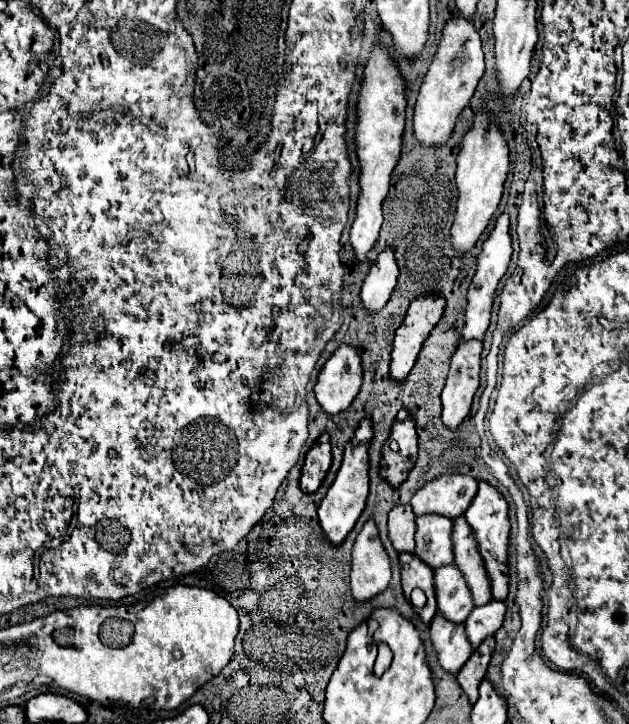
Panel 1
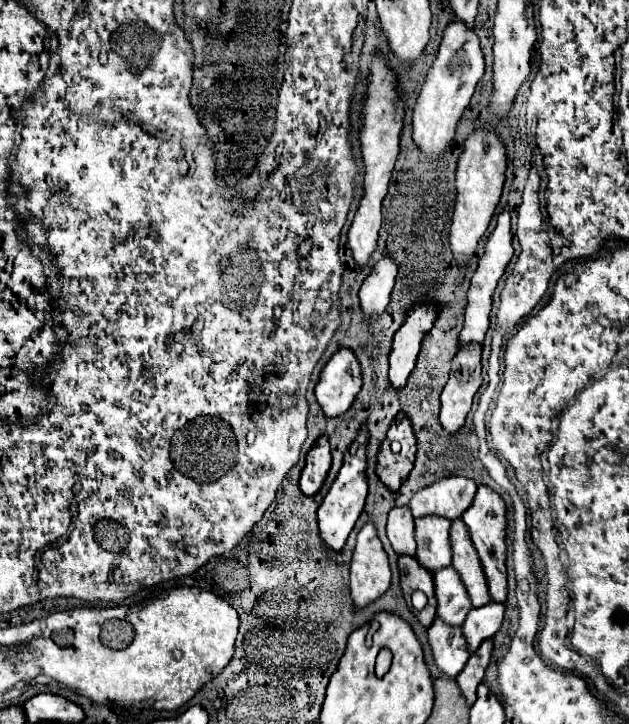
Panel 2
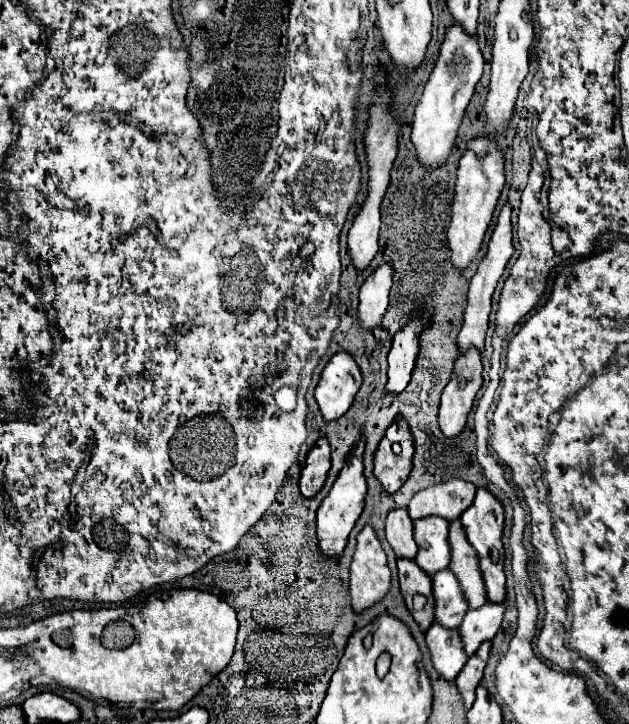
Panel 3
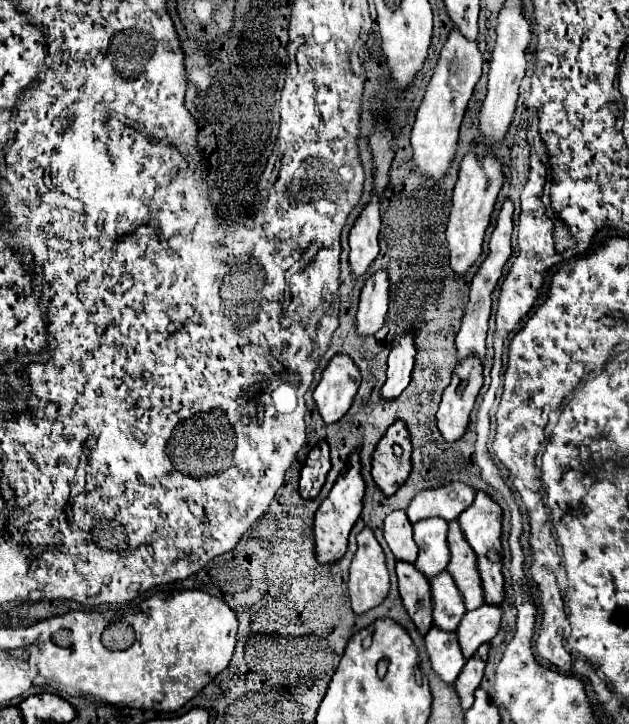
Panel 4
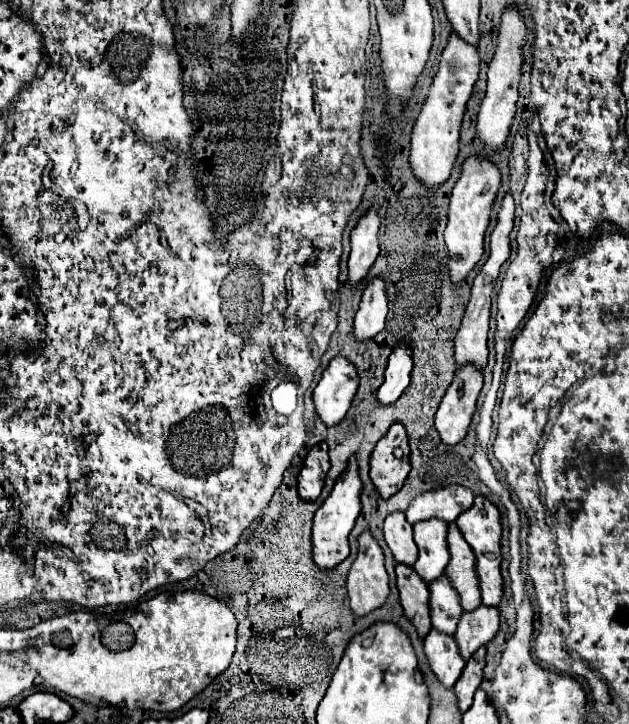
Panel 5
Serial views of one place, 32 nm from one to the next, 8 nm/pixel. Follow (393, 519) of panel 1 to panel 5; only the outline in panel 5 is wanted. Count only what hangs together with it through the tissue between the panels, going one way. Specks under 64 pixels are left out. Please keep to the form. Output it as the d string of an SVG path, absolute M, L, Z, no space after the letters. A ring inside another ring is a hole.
M394 512L384 520L384 538L398 564L414 566L418 560L418 548L412 538L412 526L404 520L402 512Z

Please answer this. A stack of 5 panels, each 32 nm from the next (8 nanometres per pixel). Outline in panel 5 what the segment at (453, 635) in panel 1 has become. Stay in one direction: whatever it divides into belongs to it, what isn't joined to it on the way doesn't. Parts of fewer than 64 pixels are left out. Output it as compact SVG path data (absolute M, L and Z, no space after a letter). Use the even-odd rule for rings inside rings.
M430 630L430 634L424 638L424 654L440 684L444 688L452 688L466 664L458 654L454 636L444 636L442 632Z

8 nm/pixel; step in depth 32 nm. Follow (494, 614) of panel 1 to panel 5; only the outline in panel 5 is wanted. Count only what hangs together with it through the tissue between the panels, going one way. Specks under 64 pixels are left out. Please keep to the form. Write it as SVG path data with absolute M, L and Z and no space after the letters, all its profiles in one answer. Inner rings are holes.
M478 606L472 612L464 612L458 622L458 630L454 634L460 656L468 660L480 646L488 644L498 632L498 622L500 614L496 608Z

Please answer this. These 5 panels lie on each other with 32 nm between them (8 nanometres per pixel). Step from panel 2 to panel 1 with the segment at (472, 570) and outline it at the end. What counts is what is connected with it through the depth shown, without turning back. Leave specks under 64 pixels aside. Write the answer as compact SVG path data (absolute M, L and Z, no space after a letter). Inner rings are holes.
M462 516L454 520L452 542L454 542L454 564L460 568L472 592L474 606L488 604L492 600L492 596L488 596L488 576L484 576L484 564L480 564L480 556L476 556L472 532L468 532L468 524L464 524Z

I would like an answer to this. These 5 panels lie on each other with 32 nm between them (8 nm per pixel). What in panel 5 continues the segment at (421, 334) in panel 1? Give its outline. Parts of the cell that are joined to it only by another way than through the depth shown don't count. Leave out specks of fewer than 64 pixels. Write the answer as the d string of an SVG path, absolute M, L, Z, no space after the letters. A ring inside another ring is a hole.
M400 344L400 348L396 348L396 352L392 352L392 356L388 358L388 366L386 366L386 378L384 384L380 386L376 398L380 404L392 404L396 402L402 392L406 390L406 386L410 384L410 370L412 370L412 352L406 344Z

